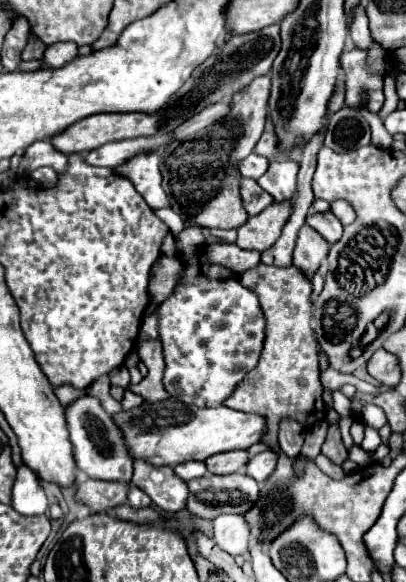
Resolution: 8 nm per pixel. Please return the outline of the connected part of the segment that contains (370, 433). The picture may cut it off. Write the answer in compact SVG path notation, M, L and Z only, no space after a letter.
M366 425L366 437L364 437L364 441L362 441L362 449L368 453L368 463L366 463L366 465L376 463L376 459L374 459L374 451L378 449L380 443L382 443L380 433L378 433L376 429L372 429L372 427Z

